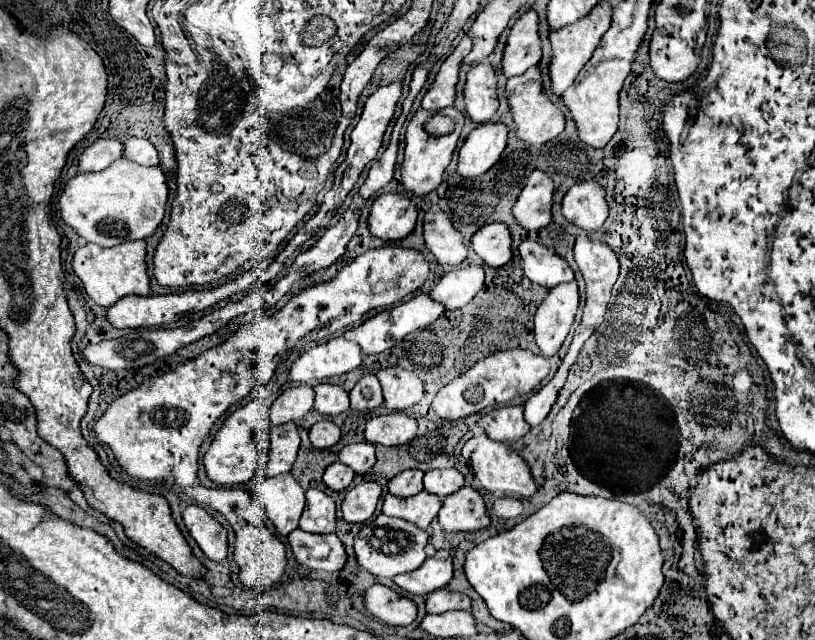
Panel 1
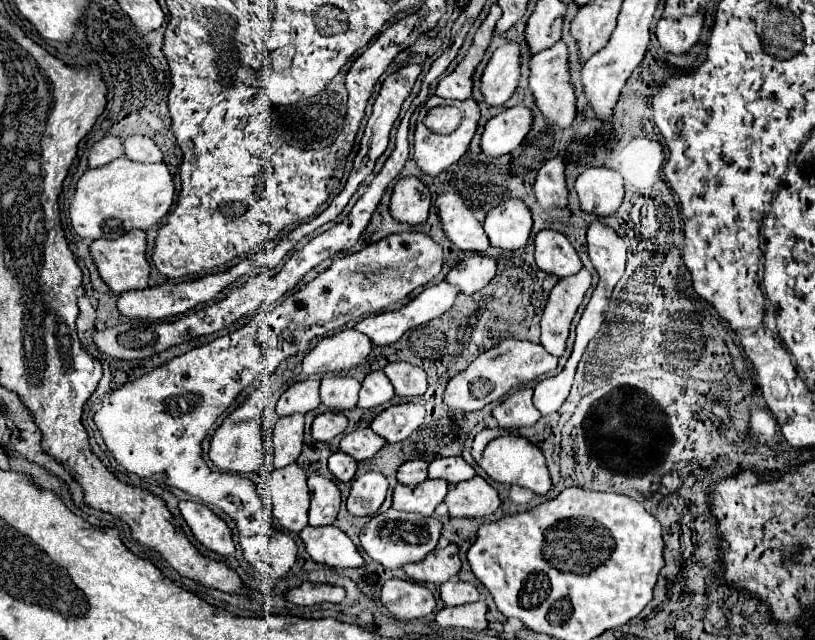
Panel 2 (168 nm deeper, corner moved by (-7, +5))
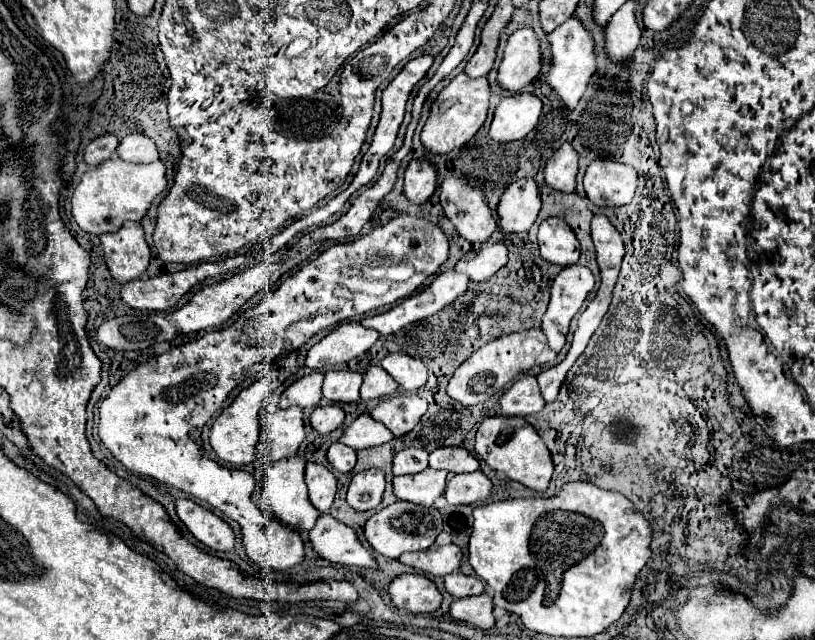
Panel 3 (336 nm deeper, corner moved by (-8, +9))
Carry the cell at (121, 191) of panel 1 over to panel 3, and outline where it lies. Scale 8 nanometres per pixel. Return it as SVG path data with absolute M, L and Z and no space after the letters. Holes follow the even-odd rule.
M109 158L101 162L93 170L87 170L77 184L71 204L73 204L73 218L79 228L87 234L105 234L105 232L119 232L121 226L129 220L139 222L155 196L159 196L167 186L167 168L161 160L151 164L131 164L119 158Z

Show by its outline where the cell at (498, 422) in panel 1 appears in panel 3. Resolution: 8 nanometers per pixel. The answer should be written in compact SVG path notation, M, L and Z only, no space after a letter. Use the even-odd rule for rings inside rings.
M523 376L521 380L517 380L501 398L499 398L499 406L501 412L505 416L529 416L539 412L545 402L543 396L539 392L539 384L535 376Z

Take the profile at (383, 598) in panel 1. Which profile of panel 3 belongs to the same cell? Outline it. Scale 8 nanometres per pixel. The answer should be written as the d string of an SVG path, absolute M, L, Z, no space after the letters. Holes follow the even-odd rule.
M401 574L389 584L391 602L411 614L431 614L441 606L441 592L423 574Z

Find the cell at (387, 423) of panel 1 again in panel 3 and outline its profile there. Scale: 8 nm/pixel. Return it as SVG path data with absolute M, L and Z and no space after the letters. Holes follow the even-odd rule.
M399 394L387 400L381 400L373 410L371 416L385 424L393 436L403 436L411 432L421 416L427 412L427 400L417 394Z

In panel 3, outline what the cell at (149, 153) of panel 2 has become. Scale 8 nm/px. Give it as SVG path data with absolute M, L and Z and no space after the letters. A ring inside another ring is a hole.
M129 134L121 140L117 148L117 156L123 158L125 162L139 162L139 164L149 164L159 158L159 150L155 142L143 134Z

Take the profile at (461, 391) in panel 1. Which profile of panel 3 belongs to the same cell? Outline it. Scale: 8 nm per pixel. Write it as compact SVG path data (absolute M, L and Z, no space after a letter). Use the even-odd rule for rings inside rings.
M525 330L525 332L501 336L489 344L481 346L455 370L455 374L449 380L447 394L465 406L483 404L493 394L497 394L507 382L511 382L511 378L515 378L517 374L523 374L535 366L545 366L545 364L555 362L555 356L557 354L547 346L545 334L541 330Z

